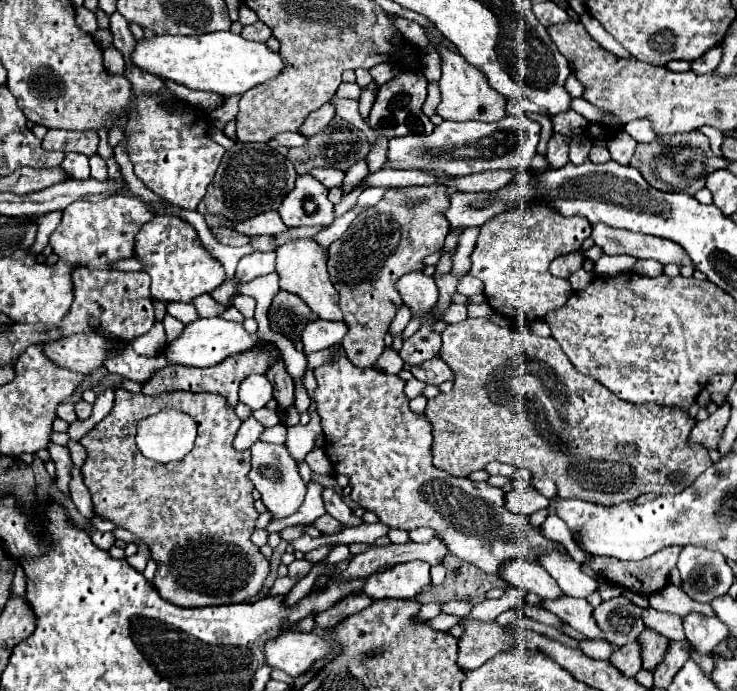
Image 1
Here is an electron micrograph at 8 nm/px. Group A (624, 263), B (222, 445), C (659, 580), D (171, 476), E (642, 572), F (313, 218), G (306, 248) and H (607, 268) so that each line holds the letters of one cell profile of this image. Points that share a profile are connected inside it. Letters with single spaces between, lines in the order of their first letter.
A H
B D
C E
F
G

